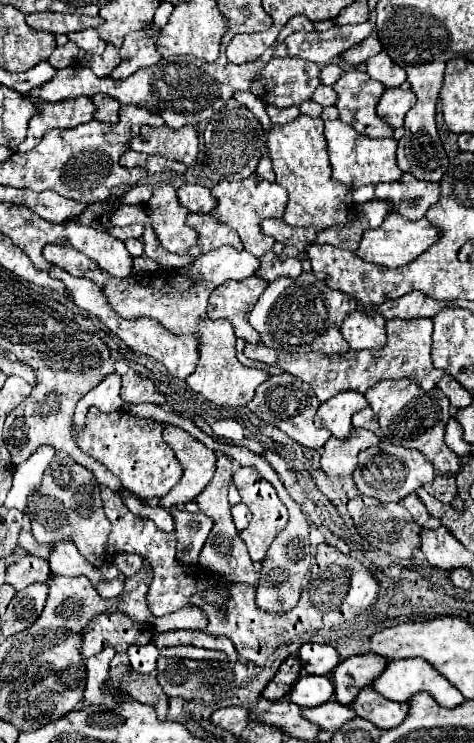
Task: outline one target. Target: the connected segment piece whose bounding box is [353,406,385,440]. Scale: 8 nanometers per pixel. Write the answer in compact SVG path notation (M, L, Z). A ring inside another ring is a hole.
M369 406L353 416L353 426L355 426L355 428L371 430L371 432L373 432L377 438L381 438L381 440L385 438L383 432L381 432L381 428L379 428L379 424L377 424L377 416L373 416L373 410L371 410Z

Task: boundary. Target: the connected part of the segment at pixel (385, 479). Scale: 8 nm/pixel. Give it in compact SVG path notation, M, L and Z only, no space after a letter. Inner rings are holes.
M381 442L377 448L367 448L359 454L359 464L353 472L353 480L361 494L377 498L377 500L389 500L399 502L407 494L415 492L427 482L433 482L435 470L433 466L421 456L417 450L409 450L403 446L395 446L389 442Z

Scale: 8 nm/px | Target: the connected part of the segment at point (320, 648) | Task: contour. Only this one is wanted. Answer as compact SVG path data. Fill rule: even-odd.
M309 642L299 648L299 658L301 658L301 668L313 676L325 676L339 662L339 654L333 646L309 644Z

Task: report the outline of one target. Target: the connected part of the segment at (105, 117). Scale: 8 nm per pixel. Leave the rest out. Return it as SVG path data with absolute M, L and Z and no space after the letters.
M93 96L91 98L95 104L95 120L99 122L109 122L115 124L119 120L119 108L121 104L117 104L117 100L109 100L107 96Z

